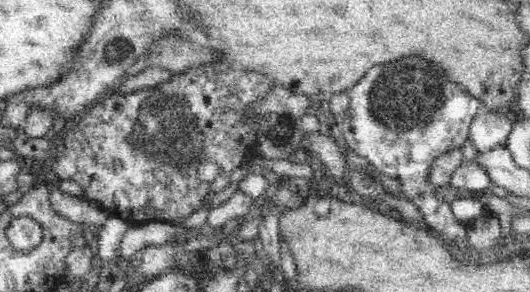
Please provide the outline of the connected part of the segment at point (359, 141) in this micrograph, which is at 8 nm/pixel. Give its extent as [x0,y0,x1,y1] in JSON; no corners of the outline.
[341,57,484,253]

